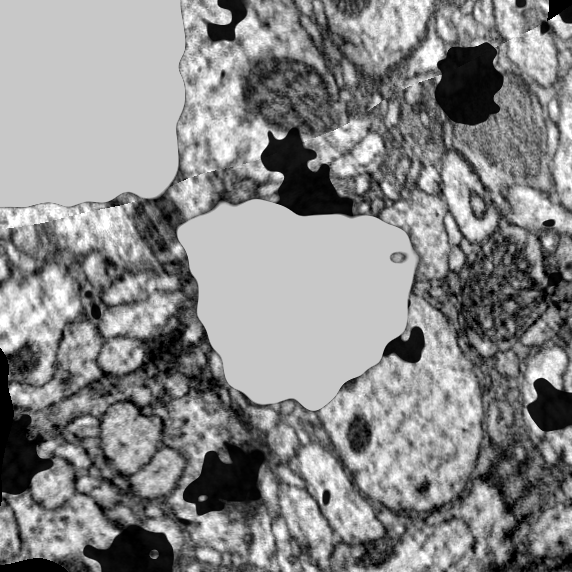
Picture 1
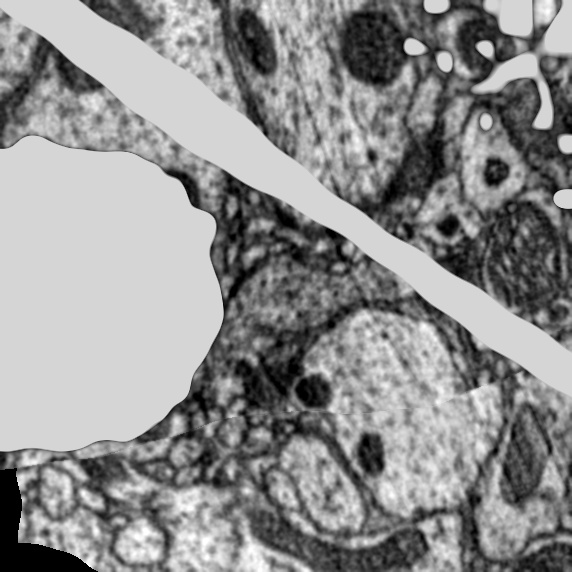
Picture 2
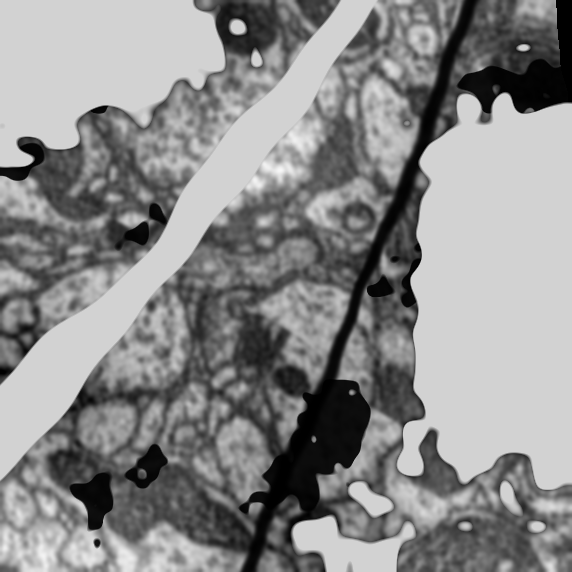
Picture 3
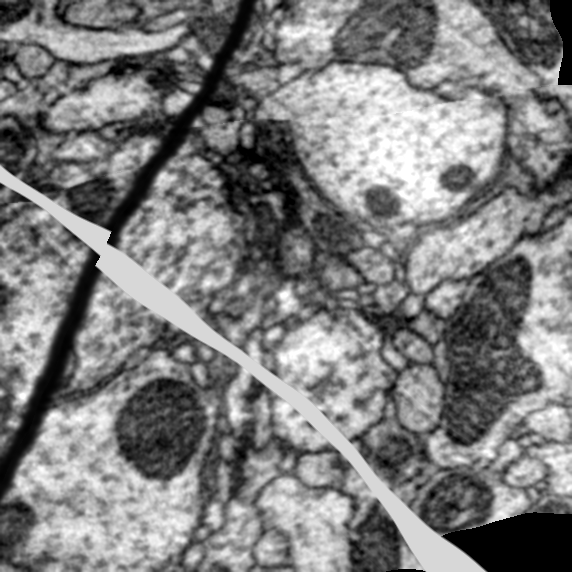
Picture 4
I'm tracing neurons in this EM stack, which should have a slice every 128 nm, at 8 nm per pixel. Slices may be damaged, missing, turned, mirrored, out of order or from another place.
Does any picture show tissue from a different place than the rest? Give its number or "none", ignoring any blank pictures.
none

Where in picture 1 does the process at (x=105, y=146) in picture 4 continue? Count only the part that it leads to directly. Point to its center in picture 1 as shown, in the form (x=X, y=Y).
(x=364, y=160)

